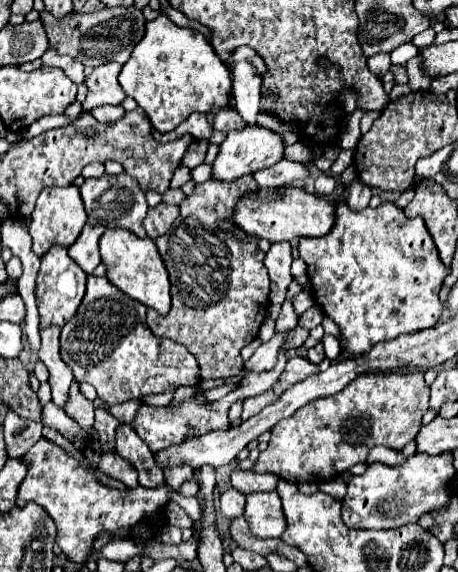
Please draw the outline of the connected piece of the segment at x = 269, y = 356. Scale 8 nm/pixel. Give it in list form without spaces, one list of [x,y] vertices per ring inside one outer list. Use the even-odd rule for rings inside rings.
[[[279,334],[275,338],[271,338],[269,342],[263,342],[255,354],[245,362],[245,372],[265,372],[265,370],[273,370],[277,364],[277,350],[283,346],[285,334]]]

